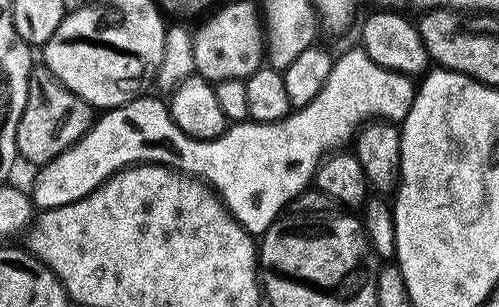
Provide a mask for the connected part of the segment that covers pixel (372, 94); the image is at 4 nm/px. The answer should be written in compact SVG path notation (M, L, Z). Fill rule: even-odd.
M355 47L356 49L348 49L341 57L337 56L332 63L332 70L330 71L330 79L326 79L326 87L322 87L322 91L318 91L318 95L314 95L314 99L310 103L306 103L302 108L297 109L288 114L280 121L253 121L251 119L243 123L232 123L229 124L228 128L220 134L219 137L211 137L209 141L199 141L193 137L187 137L183 131L178 127L178 123L174 123L174 119L170 115L167 104L163 100L159 101L158 98L152 97L153 95L141 95L135 97L133 101L127 101L125 105L120 105L117 109L110 109L101 112L99 116L93 120L88 133L78 143L74 143L66 151L62 151L62 155L58 155L54 159L50 159L50 163L39 166L35 170L36 178L32 181L32 189L30 188L30 196L32 199L33 206L37 210L43 211L45 209L57 209L62 207L66 203L74 203L78 199L82 199L86 195L90 195L90 191L94 191L103 181L109 181L109 179L116 173L119 173L122 169L127 169L129 165L166 165L176 170L178 173L187 173L189 177L195 177L202 179L204 184L211 185L216 196L223 201L226 208L232 213L232 218L243 227L247 233L253 235L262 235L277 221L281 216L280 213L291 206L292 201L299 196L301 192L309 188L313 184L316 169L320 166L321 160L325 155L331 154L333 151L339 150L341 147L355 138L358 130L365 123L374 120L390 121L393 123L403 122L404 116L410 111L410 107L414 103L416 98L417 86L414 84L411 76L395 73L390 71L386 67L378 67L378 63L374 63L374 59L370 59L370 55L366 55L363 48Z

